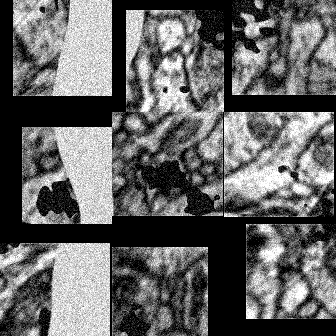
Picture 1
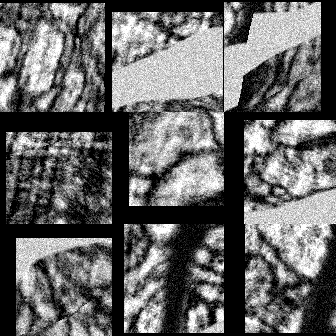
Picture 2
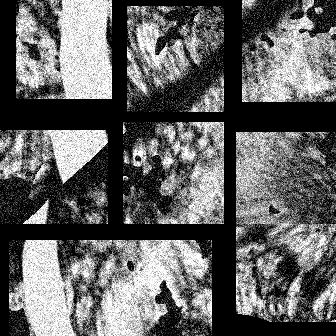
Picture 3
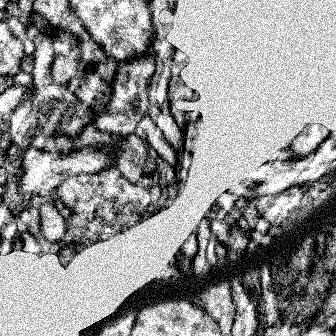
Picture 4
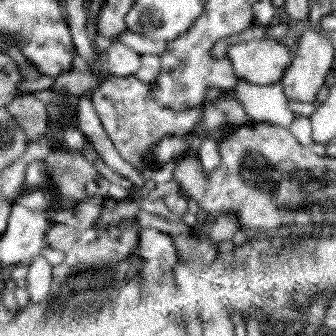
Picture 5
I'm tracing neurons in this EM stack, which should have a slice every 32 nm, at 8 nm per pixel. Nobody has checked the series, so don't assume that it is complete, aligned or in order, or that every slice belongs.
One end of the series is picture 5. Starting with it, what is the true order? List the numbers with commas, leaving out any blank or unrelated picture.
5, 2, 4, 3, 1

